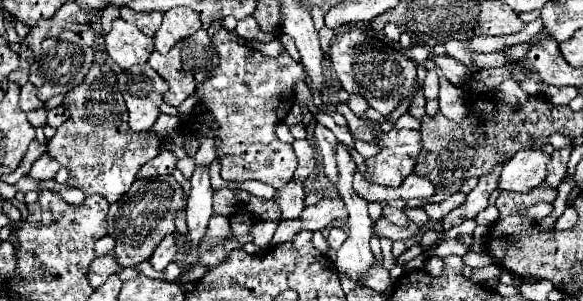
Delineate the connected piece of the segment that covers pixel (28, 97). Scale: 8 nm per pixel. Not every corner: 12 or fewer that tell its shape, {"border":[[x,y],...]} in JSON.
{"border":[[31,82],[21,88],[21,106],[25,112],[43,108]]}

